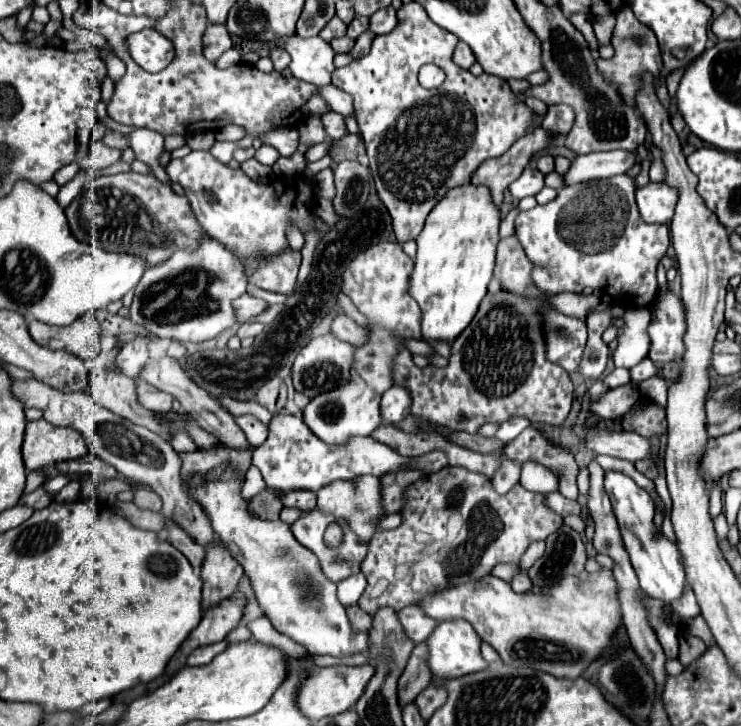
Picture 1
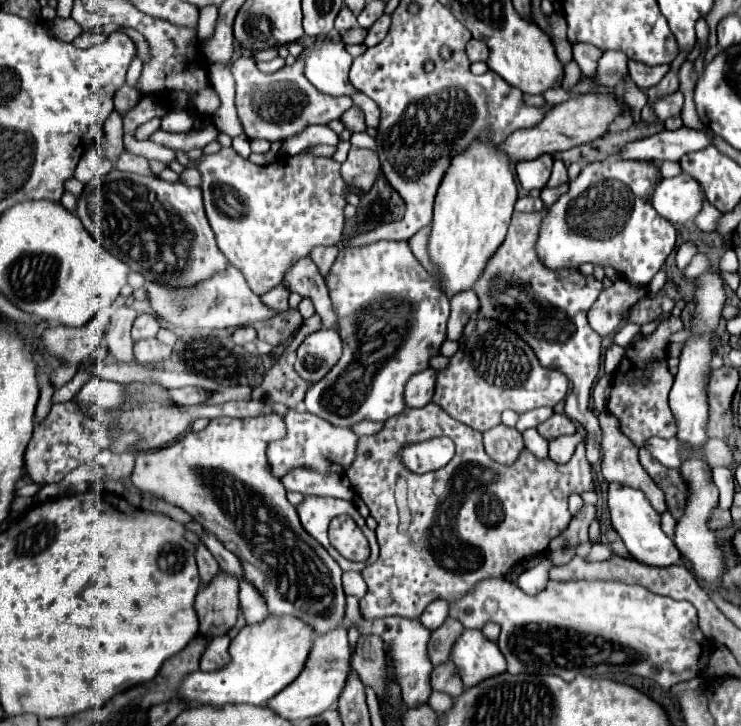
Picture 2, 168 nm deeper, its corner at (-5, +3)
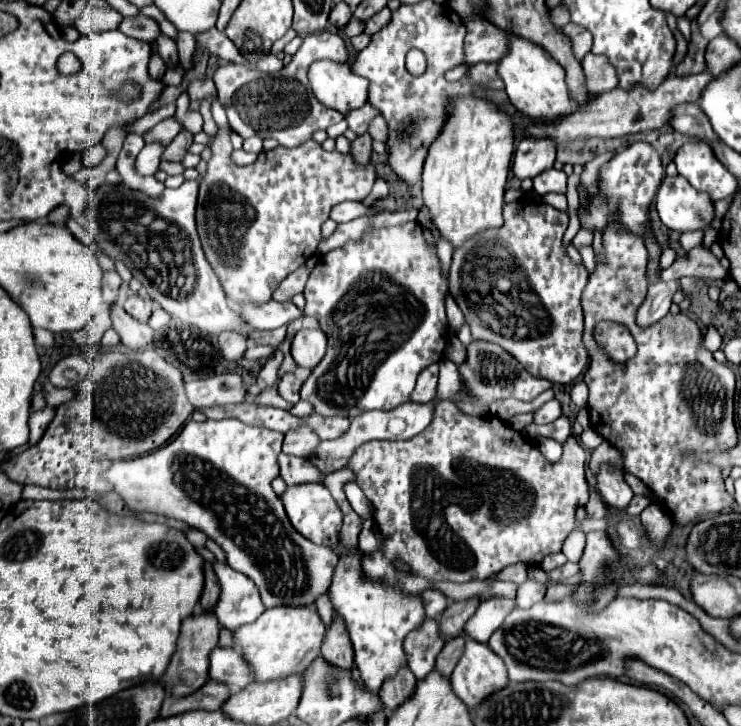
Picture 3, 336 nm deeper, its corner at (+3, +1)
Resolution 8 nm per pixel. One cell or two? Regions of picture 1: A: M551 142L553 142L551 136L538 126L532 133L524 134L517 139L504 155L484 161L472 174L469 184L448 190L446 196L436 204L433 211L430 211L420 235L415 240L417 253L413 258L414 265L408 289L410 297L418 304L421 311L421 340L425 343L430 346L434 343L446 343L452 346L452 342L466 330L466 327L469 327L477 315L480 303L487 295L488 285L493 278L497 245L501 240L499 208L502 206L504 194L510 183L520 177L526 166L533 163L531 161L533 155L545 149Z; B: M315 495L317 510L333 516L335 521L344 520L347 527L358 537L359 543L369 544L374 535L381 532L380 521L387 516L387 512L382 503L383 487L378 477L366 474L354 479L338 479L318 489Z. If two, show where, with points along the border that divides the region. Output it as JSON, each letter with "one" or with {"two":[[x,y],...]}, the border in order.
{"A":{"two":[[469,184],[485,186],[489,191],[492,201],[499,207]]},"B":"one"}

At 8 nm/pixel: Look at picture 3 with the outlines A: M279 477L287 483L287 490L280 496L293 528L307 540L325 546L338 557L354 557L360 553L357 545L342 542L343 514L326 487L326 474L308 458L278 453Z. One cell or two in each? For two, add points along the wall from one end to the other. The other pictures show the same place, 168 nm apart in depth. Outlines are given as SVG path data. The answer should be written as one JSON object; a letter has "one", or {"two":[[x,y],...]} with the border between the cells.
{"A":{"two":[[324,484],[300,484],[288,487]]}}

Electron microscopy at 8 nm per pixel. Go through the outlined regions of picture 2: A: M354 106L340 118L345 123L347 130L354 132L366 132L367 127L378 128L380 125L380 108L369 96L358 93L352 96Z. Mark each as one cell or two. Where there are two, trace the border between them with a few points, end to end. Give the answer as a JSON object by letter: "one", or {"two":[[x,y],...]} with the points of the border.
{"A":{"two":[[354,106],[357,106],[363,112],[363,118],[367,126]]}}

